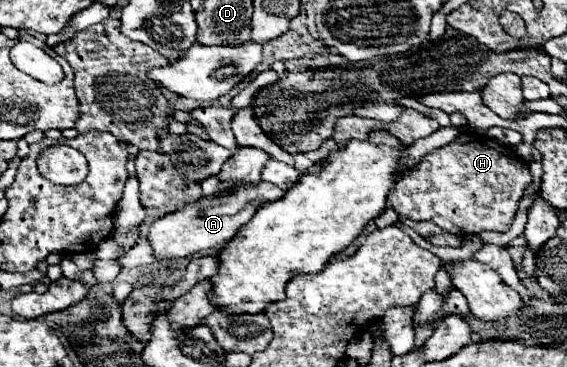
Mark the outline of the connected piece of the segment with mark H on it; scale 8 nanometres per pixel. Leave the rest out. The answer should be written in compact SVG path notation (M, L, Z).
M465 133L459 135L455 141L451 141L449 145L443 145L427 153L413 171L403 175L395 183L387 201L391 203L391 207L399 217L407 217L413 221L431 221L441 229L445 229L447 233L459 237L471 237L483 231L507 231L515 217L517 203L529 181L531 173L527 169L527 163L523 163L511 147L501 145L483 133Z

